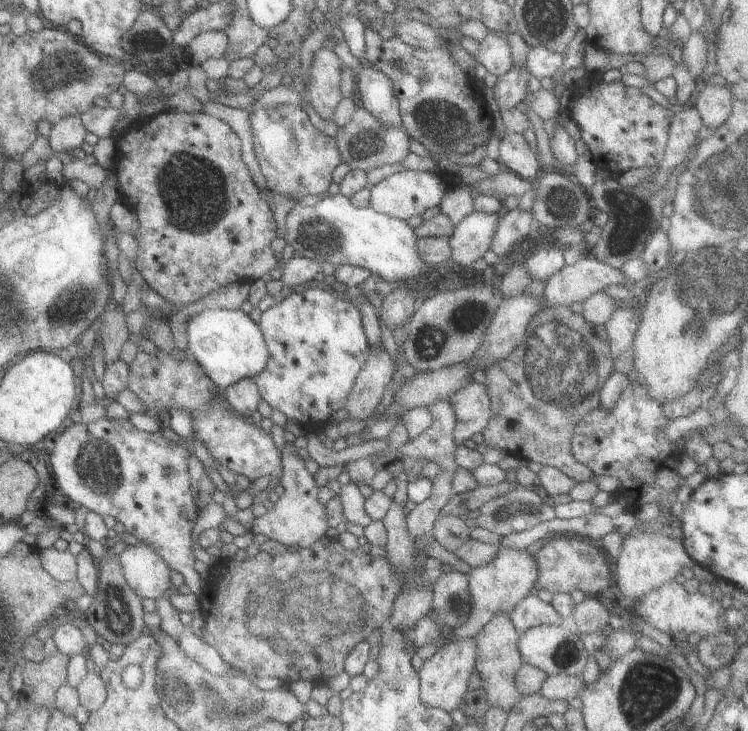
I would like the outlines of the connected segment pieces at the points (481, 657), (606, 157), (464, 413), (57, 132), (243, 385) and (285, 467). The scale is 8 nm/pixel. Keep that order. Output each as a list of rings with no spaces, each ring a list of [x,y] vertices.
[[[495,613],[473,638],[476,646],[474,670],[480,676],[480,689],[485,693],[486,701],[491,707],[500,708],[506,714],[522,697],[514,685],[514,674],[522,663],[516,645],[519,635],[520,633],[513,628],[508,616]]]
[[[588,72],[580,82],[572,85],[572,99],[567,113],[580,130],[580,138],[587,145],[591,161],[597,170],[608,172],[611,177],[629,169],[650,169],[657,166],[664,153],[668,126],[675,108],[665,108],[641,93],[637,87],[624,86],[621,82],[604,82],[600,74]]]
[[[469,380],[465,387],[446,398],[456,416],[452,432],[453,442],[458,447],[473,434],[481,432],[489,417],[490,400],[482,384]]]
[[[69,115],[52,124],[46,138],[49,148],[54,153],[66,152],[80,146],[85,138],[85,132],[80,118]]]
[[[253,377],[238,380],[226,386],[220,393],[227,400],[231,410],[243,418],[256,410],[257,404],[262,400]]]
[[[285,442],[280,450],[279,484],[283,487],[283,494],[278,496],[271,510],[266,510],[263,515],[253,519],[250,531],[256,537],[267,536],[287,547],[308,547],[323,537],[328,528],[326,510],[325,505],[317,501],[318,487],[305,468],[304,460],[295,453],[292,443]]]

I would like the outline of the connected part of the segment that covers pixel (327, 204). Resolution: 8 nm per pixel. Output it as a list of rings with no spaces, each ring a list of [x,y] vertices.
[[[341,193],[334,195],[324,194],[324,198],[311,206],[302,206],[297,202],[287,211],[284,220],[284,235],[287,245],[294,250],[293,256],[307,257],[321,262],[330,262],[335,266],[355,265],[367,269],[379,279],[389,282],[413,280],[422,276],[430,283],[428,267],[419,256],[416,249],[418,237],[403,219],[390,217],[383,213],[375,212],[371,207],[354,207],[349,199]]]

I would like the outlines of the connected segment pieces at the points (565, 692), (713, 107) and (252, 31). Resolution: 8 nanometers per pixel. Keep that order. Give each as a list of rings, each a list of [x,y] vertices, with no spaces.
[[[564,674],[547,675],[541,683],[538,693],[552,701],[569,701],[578,697],[584,689],[586,679],[583,675],[567,676]]]
[[[705,80],[699,94],[692,98],[691,106],[698,112],[701,122],[710,130],[723,124],[732,111],[732,94],[726,86]]]
[[[235,13],[223,28],[227,42],[223,54],[229,62],[248,56],[265,44],[268,31],[256,25],[247,14]]]

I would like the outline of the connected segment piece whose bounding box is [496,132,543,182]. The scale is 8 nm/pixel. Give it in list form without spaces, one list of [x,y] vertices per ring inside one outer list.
[[[505,132],[501,137],[496,160],[530,182],[535,182],[543,171],[536,155],[525,143],[523,135],[517,133]]]

